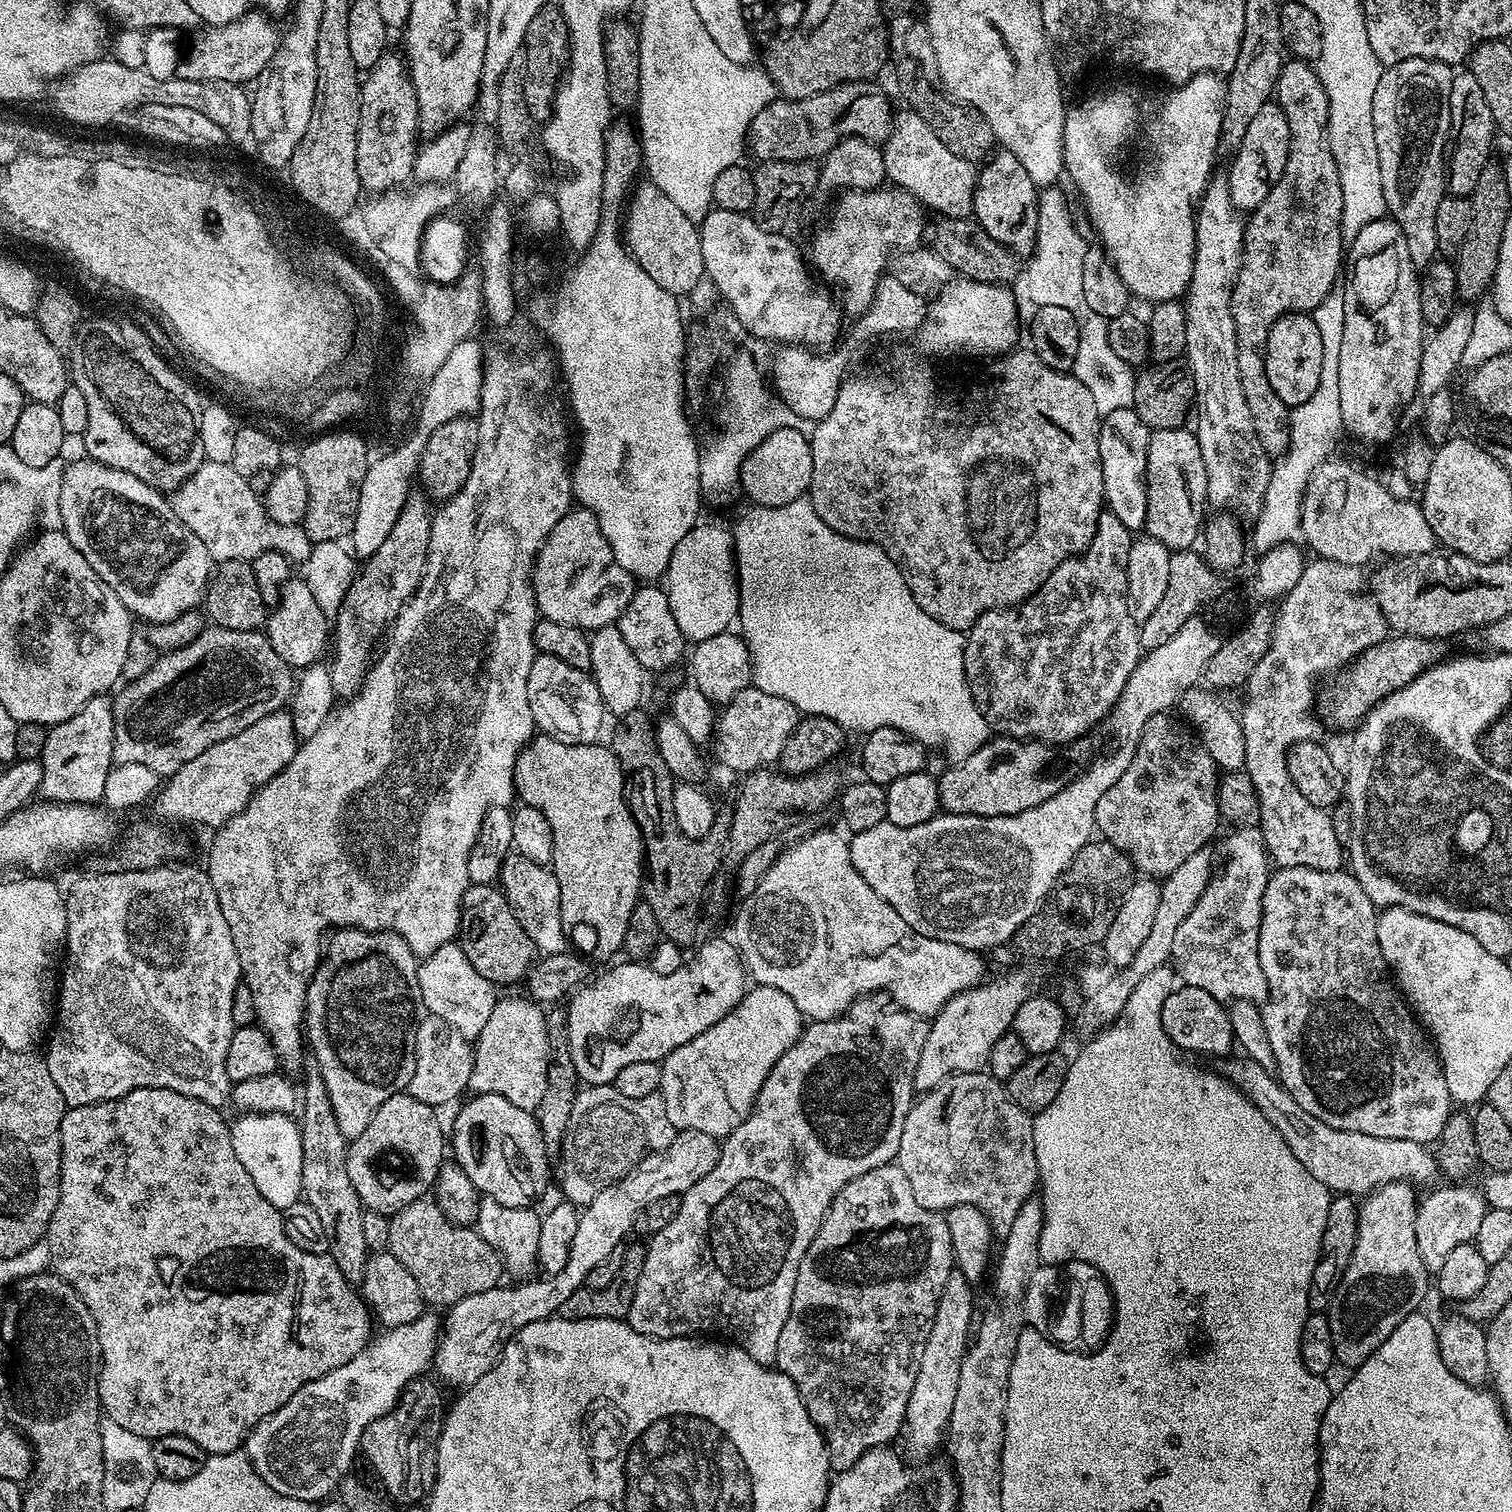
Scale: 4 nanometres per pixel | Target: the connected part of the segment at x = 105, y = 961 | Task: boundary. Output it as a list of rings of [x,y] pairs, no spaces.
[[[179,862],[173,863],[171,866],[138,870],[137,872],[108,873],[100,870],[96,874],[97,876],[84,876],[81,880],[74,881],[72,889],[67,889],[66,892],[64,901],[66,906],[66,938],[64,939],[66,955],[62,960],[62,975],[58,980],[58,1007],[54,1013],[54,1027],[51,1029],[50,1039],[47,1041],[47,1044],[49,1043],[48,1052],[46,1051],[50,1078],[54,1078],[58,1090],[62,1090],[62,1098],[65,1105],[68,1106],[86,1106],[87,1104],[101,1104],[103,1100],[117,1100],[126,1094],[130,1094],[130,1090],[135,1088],[165,1088],[166,1090],[174,1090],[178,1094],[186,1094],[190,1098],[198,1098],[212,1108],[223,1109],[229,1103],[234,1085],[231,1078],[227,1076],[226,1058],[227,1051],[230,1049],[232,1034],[237,1029],[232,1013],[234,1010],[234,990],[242,983],[242,977],[238,950],[234,950],[234,938],[230,938],[230,926],[226,926],[226,917],[222,914],[222,906],[218,906],[218,894],[210,882],[207,871],[203,867],[195,868],[192,862]]]

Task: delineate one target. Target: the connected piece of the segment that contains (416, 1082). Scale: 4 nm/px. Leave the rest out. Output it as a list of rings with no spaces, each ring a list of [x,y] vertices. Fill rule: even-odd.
[[[425,1015],[416,1031],[416,1061],[414,1078],[406,1089],[409,1096],[433,1106],[459,1101],[468,1092],[467,1083],[474,1071],[474,1048],[469,1041],[452,1032],[442,1018]]]

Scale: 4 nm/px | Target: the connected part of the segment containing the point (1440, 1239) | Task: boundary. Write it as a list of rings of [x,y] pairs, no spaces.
[[[1445,1184],[1419,1201],[1415,1216],[1419,1254],[1430,1272],[1440,1270],[1445,1258],[1455,1247],[1475,1241],[1482,1218],[1488,1211],[1483,1193],[1470,1184]]]

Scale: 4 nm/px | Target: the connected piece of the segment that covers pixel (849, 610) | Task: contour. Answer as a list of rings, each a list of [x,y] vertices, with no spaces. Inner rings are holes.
[[[801,498],[789,505],[781,508],[761,508],[757,506],[748,506],[748,509],[741,514],[736,520],[736,525],[731,525],[732,547],[735,548],[736,573],[739,576],[740,588],[740,611],[738,617],[739,635],[745,644],[748,645],[748,655],[752,657],[752,684],[758,689],[765,691],[766,694],[779,698],[786,698],[786,701],[792,702],[800,714],[804,716],[821,716],[822,718],[830,718],[830,722],[838,722],[838,726],[844,728],[845,733],[860,732],[859,734],[867,734],[878,730],[879,728],[893,728],[894,730],[902,730],[908,736],[913,736],[915,740],[920,741],[925,746],[933,744],[936,748],[944,751],[944,756],[948,759],[949,765],[958,764],[970,758],[972,754],[983,744],[988,743],[990,739],[990,729],[986,718],[982,718],[982,714],[978,710],[978,706],[974,702],[974,698],[968,689],[966,682],[966,674],[964,673],[964,641],[965,633],[954,630],[950,626],[942,626],[942,622],[938,622],[934,618],[930,618],[930,614],[926,614],[926,610],[922,610],[922,606],[918,606],[918,602],[914,602],[914,598],[910,594],[910,590],[906,586],[906,578],[902,578],[902,574],[898,570],[896,563],[886,554],[886,550],[882,550],[876,544],[871,544],[868,540],[851,540],[849,536],[838,534],[834,530],[830,530],[830,526],[826,526],[826,522],[822,522],[822,518],[818,518],[818,514],[814,510],[811,500]]]

